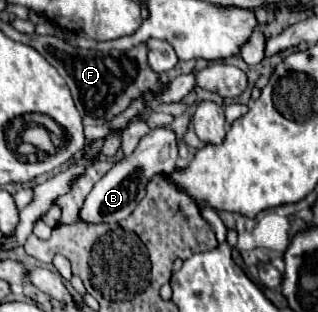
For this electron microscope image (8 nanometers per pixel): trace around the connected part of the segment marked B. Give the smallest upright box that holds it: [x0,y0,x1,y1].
[81,127,177,223]

